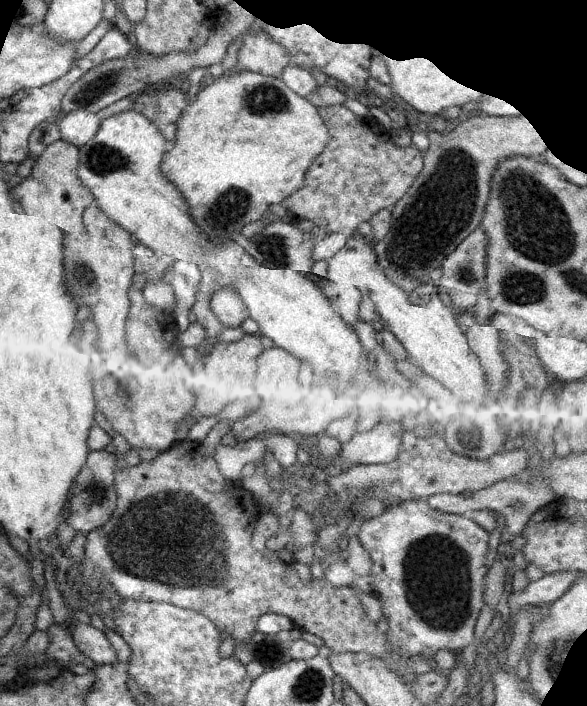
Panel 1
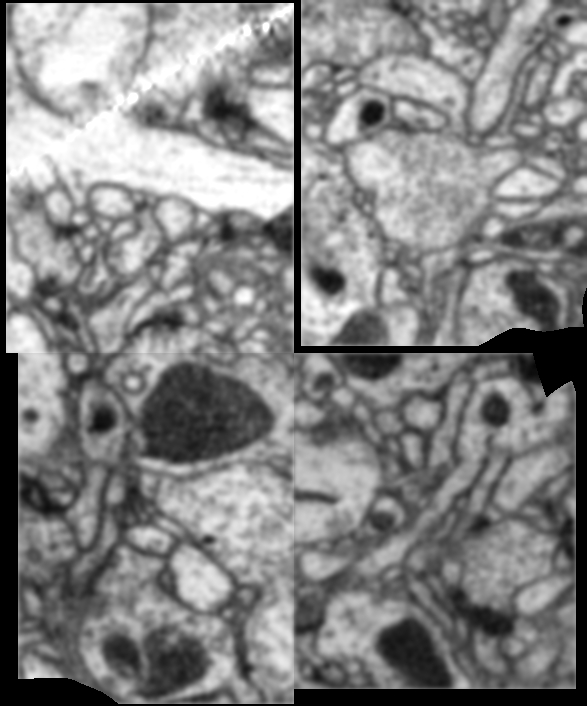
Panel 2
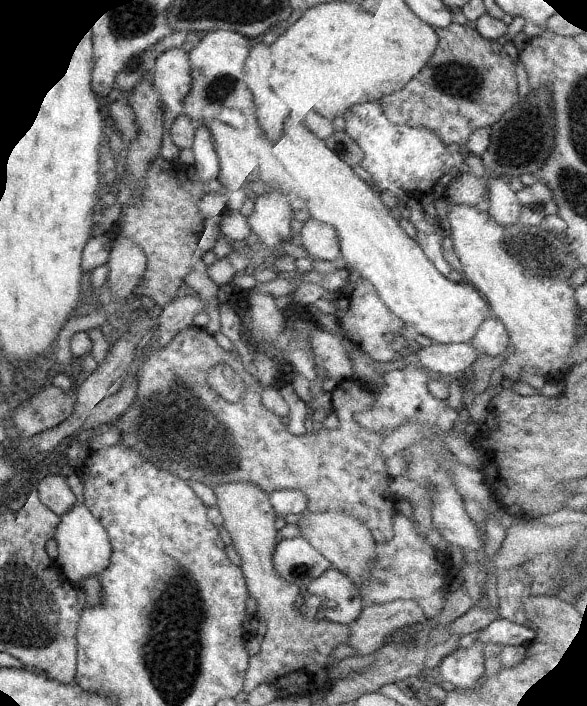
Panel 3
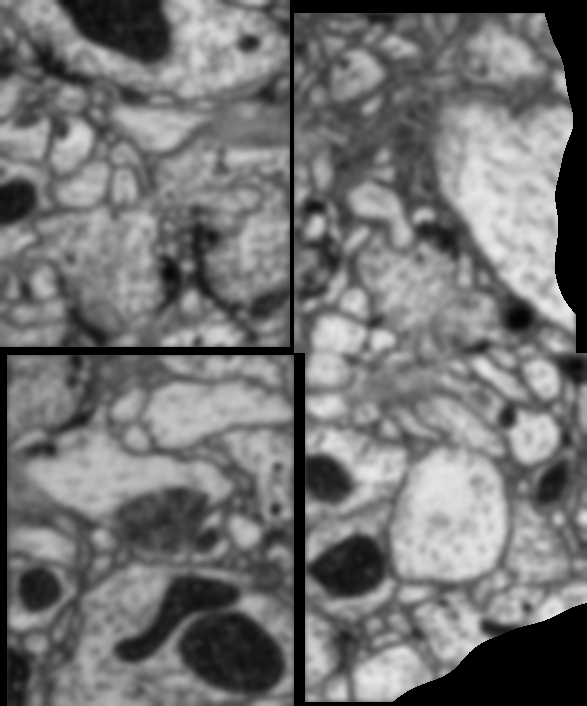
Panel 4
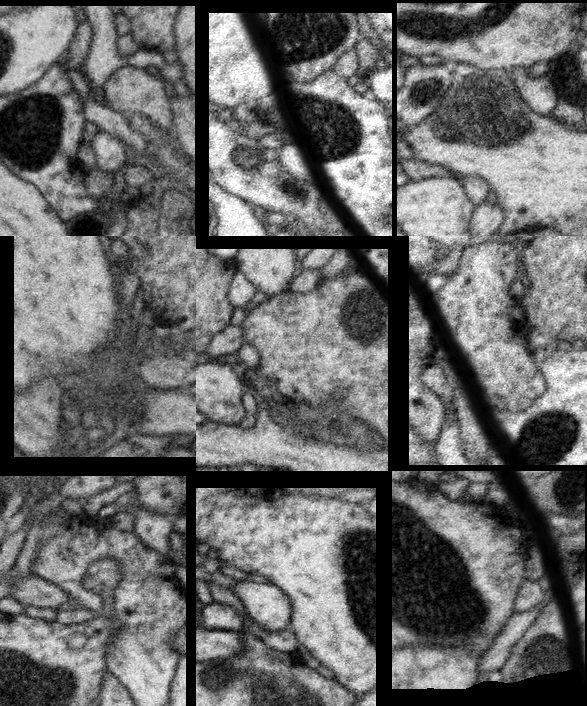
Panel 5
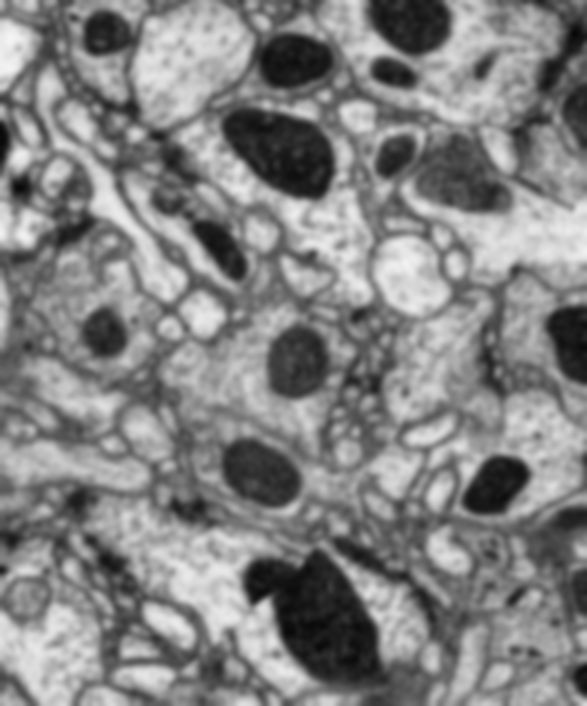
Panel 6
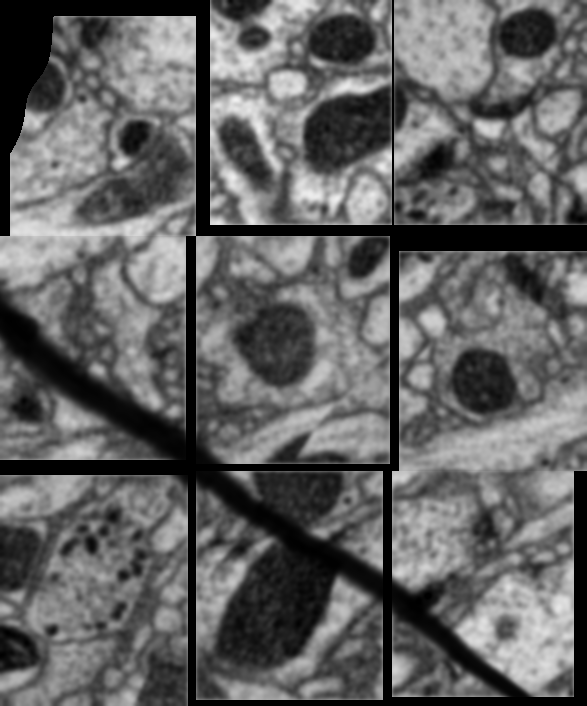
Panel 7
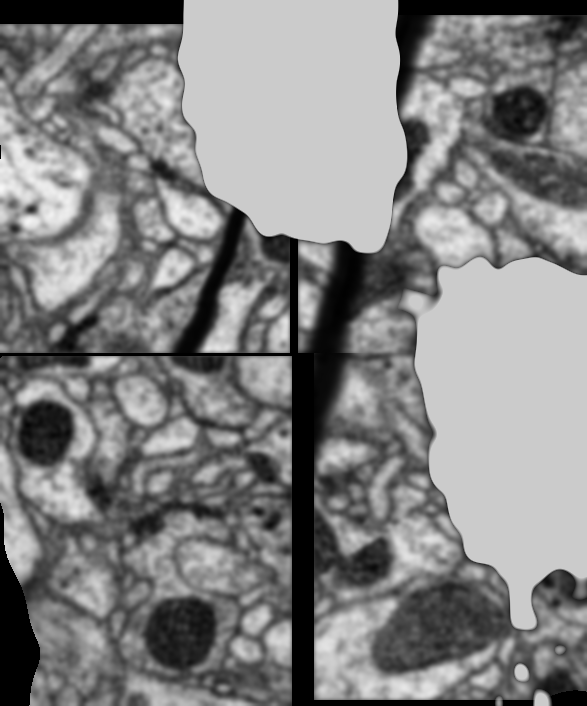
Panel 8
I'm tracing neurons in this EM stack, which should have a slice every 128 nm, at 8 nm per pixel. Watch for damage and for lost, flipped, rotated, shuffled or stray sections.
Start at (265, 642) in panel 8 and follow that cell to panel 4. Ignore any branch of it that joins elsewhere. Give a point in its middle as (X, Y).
(334, 337)

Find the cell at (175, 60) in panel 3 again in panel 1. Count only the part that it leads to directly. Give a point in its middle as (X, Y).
(76, 129)

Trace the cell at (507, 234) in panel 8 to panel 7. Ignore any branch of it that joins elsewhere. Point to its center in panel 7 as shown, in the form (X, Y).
(138, 332)

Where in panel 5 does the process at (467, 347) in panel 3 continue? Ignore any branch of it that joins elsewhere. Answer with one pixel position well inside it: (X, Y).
(486, 218)

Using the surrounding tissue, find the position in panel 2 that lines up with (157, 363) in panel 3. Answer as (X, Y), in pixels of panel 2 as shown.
(150, 374)

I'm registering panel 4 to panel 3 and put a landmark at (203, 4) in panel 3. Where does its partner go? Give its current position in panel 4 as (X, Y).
(586, 449)

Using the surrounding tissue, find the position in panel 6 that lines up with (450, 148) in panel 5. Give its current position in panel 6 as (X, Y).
(419, 202)

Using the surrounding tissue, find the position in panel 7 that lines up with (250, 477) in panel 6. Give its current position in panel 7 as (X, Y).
(304, 499)

